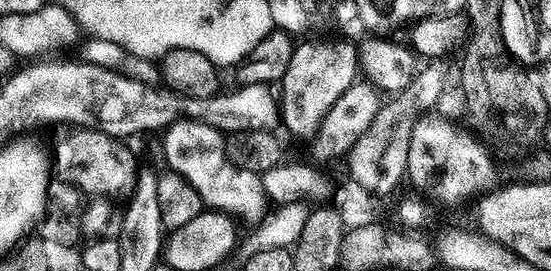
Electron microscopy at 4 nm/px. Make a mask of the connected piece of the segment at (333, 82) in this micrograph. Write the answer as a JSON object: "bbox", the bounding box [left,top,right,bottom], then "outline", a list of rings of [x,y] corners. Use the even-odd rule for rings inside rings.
{"bbox":[279,37,359,141],"outline":[[[319,37],[294,46],[289,66],[279,80],[280,122],[293,136],[306,141],[316,136],[327,111],[359,75],[359,49],[355,43],[315,38]]]}

